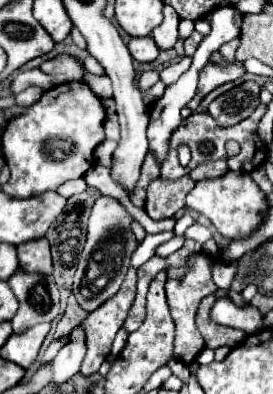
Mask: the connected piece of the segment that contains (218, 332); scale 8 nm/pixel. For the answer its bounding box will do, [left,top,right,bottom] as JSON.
[196,289,246,347]

